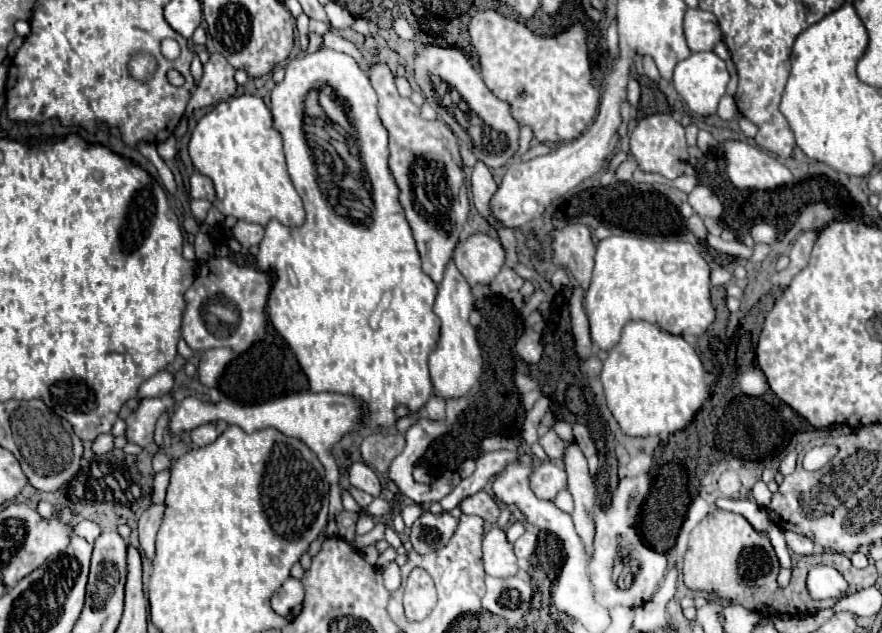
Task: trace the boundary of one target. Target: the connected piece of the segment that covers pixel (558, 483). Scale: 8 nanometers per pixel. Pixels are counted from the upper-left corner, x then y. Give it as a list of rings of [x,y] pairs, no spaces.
[[[542,462],[532,480],[530,480],[530,486],[534,490],[534,494],[542,500],[550,500],[554,502],[556,494],[566,490],[568,484],[566,484],[566,470],[560,466],[560,464],[554,464],[554,462]]]

